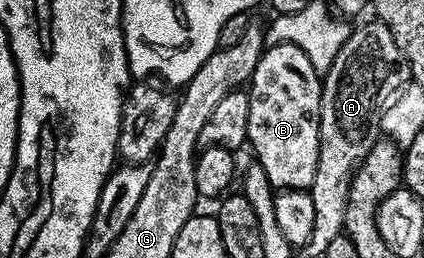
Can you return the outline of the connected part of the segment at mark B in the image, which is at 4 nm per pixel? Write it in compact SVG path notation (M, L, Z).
M291 42L267 45L256 64L256 72L252 72L250 77L248 93L248 146L254 149L253 157L279 191L309 191L318 163L318 117L322 103L322 78L316 68L312 68L312 60L308 60L308 56L304 56L304 52Z

